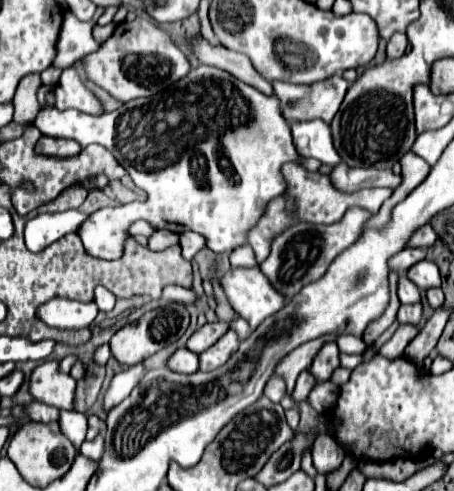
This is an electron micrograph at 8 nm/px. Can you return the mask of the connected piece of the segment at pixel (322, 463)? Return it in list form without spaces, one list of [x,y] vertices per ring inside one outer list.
[[[330,435],[316,437],[316,441],[312,445],[312,461],[320,475],[338,469],[342,459],[344,459],[344,449],[336,441],[332,441]]]

